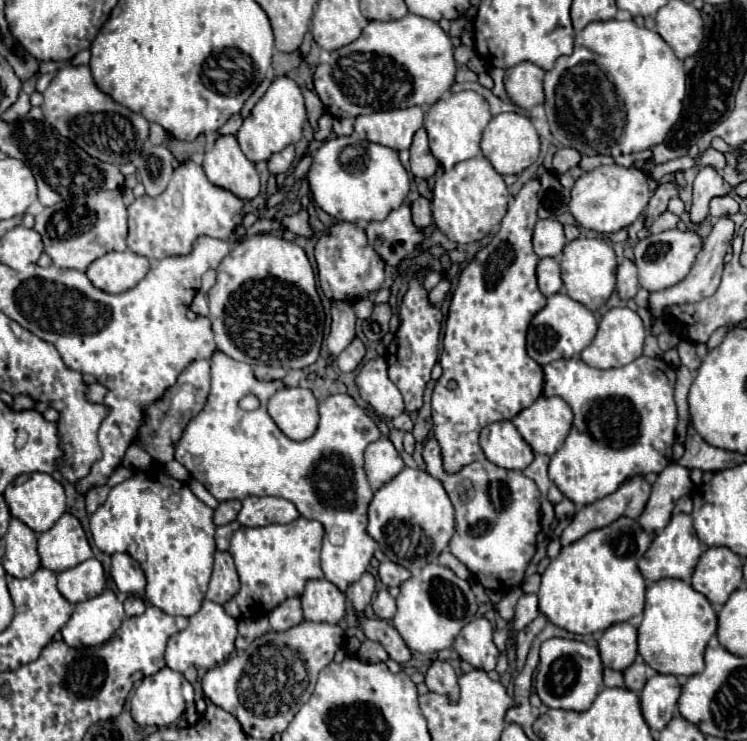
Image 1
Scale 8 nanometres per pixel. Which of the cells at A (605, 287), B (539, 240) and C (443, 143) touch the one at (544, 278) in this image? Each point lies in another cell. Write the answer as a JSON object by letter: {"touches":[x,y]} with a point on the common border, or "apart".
{"A":{"touches":[561,274]},"B":{"touches":[549,256]},"C":"apart"}

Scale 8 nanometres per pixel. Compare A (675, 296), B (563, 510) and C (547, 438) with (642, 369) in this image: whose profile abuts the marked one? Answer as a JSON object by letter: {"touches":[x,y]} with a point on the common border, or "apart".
{"A":"apart","B":{"touches":[572,500]},"C":{"touches":[572,414]}}

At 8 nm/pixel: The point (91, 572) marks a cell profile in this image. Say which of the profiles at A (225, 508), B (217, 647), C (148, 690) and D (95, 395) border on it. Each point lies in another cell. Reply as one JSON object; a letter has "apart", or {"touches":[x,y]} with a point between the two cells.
{"A":"apart","B":"apart","C":"apart","D":"apart"}

